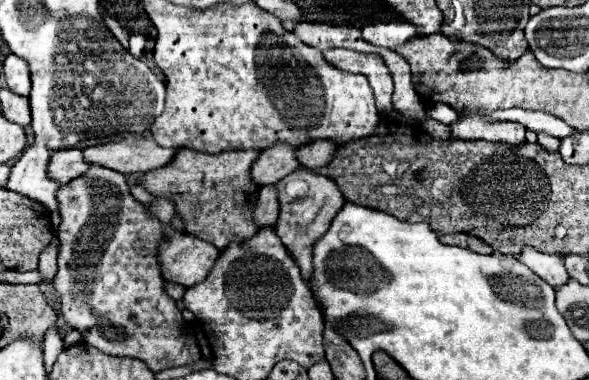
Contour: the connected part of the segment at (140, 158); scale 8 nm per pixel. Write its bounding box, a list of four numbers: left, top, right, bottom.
[83,138,173,174]

